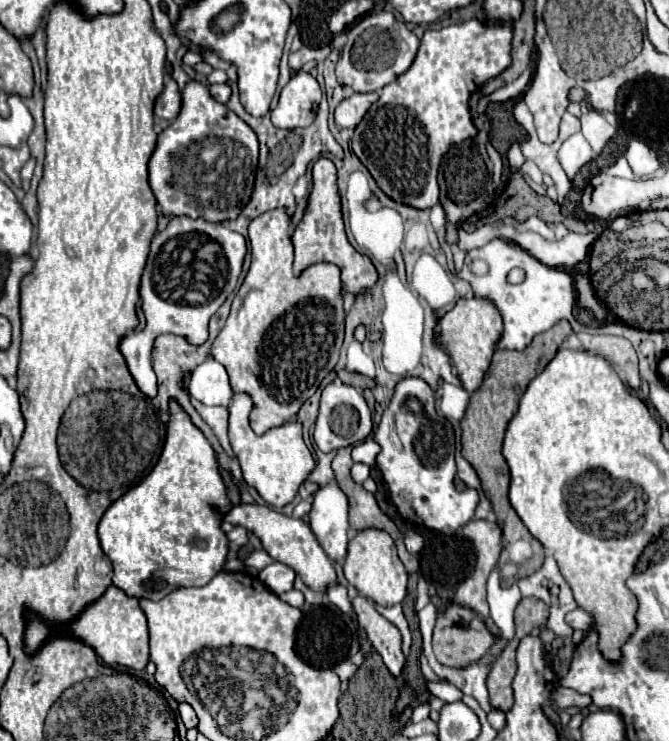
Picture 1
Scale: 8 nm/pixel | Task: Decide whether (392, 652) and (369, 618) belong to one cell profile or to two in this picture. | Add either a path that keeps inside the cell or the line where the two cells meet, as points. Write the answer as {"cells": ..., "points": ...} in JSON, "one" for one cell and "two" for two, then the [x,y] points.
{"cells":"one","points":[[392,648]]}

